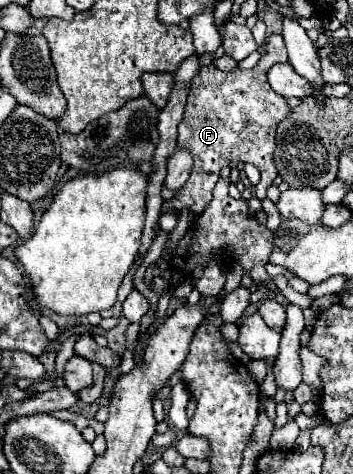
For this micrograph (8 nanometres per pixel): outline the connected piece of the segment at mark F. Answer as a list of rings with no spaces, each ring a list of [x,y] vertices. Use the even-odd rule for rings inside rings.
[[[272,44],[272,50],[264,52],[260,62],[250,70],[234,68],[230,72],[222,72],[214,64],[200,68],[200,76],[192,80],[192,92],[188,94],[184,118],[178,124],[178,144],[190,148],[194,168],[190,180],[176,190],[174,198],[164,202],[162,214],[176,212],[180,216],[184,208],[192,214],[202,214],[212,200],[212,186],[218,182],[220,170],[230,162],[252,162],[262,174],[258,182],[258,198],[266,198],[266,188],[278,176],[278,168],[272,158],[276,150],[274,130],[286,116],[292,114],[286,98],[278,96],[266,80],[266,74],[276,64],[278,54],[280,52],[276,52],[276,46]]]

